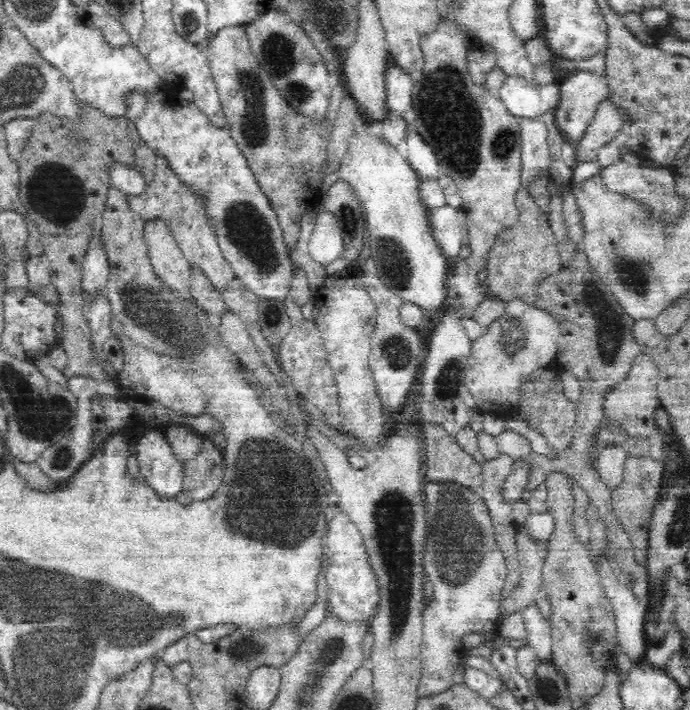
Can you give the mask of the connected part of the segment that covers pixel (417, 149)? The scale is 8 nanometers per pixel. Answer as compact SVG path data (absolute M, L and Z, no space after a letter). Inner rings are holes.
M418 133L407 140L407 159L422 179L438 180L444 174L432 147Z

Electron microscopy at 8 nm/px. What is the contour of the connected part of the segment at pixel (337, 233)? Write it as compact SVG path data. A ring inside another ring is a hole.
M328 213L317 216L313 232L309 238L309 254L322 268L330 262L345 256L346 243L342 228Z

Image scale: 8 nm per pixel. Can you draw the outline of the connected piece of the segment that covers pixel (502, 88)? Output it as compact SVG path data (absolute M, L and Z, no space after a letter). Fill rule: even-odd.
M506 74L495 92L508 110L520 118L554 115L561 101L560 84L536 82L521 74Z

